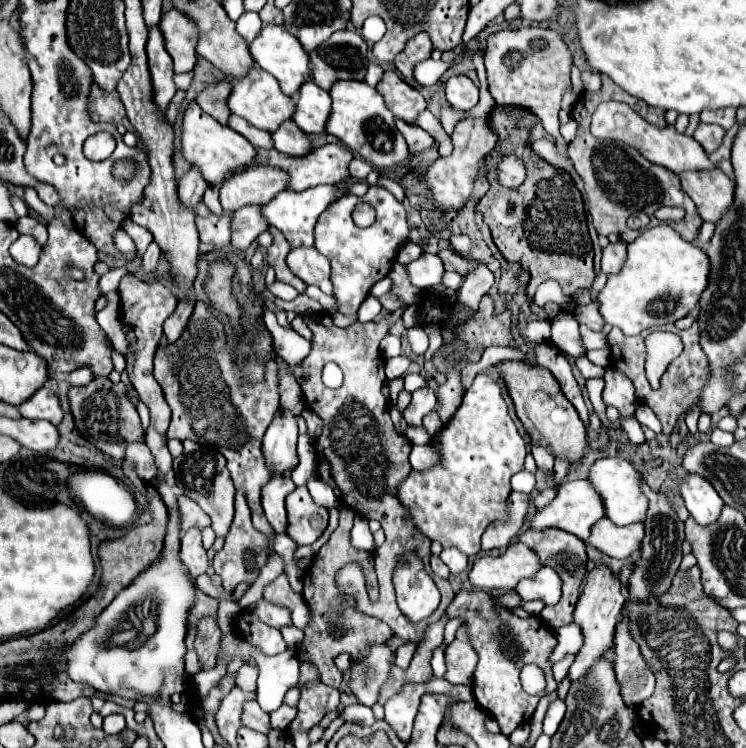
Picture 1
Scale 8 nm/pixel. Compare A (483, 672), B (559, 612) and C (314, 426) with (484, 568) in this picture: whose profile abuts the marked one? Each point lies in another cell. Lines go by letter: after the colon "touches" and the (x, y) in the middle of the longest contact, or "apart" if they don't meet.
A: touches (484, 590)
B: touches (532, 550)
C: apart

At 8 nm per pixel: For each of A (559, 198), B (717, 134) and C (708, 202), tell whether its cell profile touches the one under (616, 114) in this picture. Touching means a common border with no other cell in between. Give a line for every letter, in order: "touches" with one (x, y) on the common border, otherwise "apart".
A: apart
B: touches (701, 145)
C: touches (695, 170)

